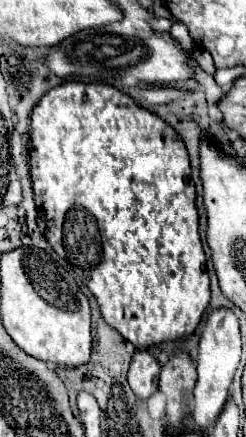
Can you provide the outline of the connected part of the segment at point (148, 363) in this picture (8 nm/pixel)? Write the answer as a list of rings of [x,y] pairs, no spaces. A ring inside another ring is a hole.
[[[135,350],[129,366],[129,384],[137,398],[147,400],[157,390],[161,364],[149,350]]]

